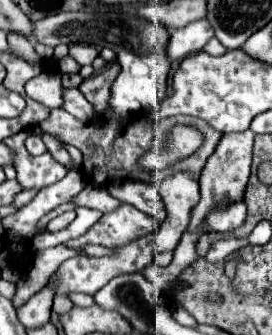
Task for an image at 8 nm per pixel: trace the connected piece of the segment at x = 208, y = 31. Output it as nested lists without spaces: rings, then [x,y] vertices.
[[[207,19],[189,23],[183,29],[173,29],[171,43],[169,43],[169,57],[181,59],[195,51],[201,51],[213,35],[215,31],[211,29],[211,23]]]

